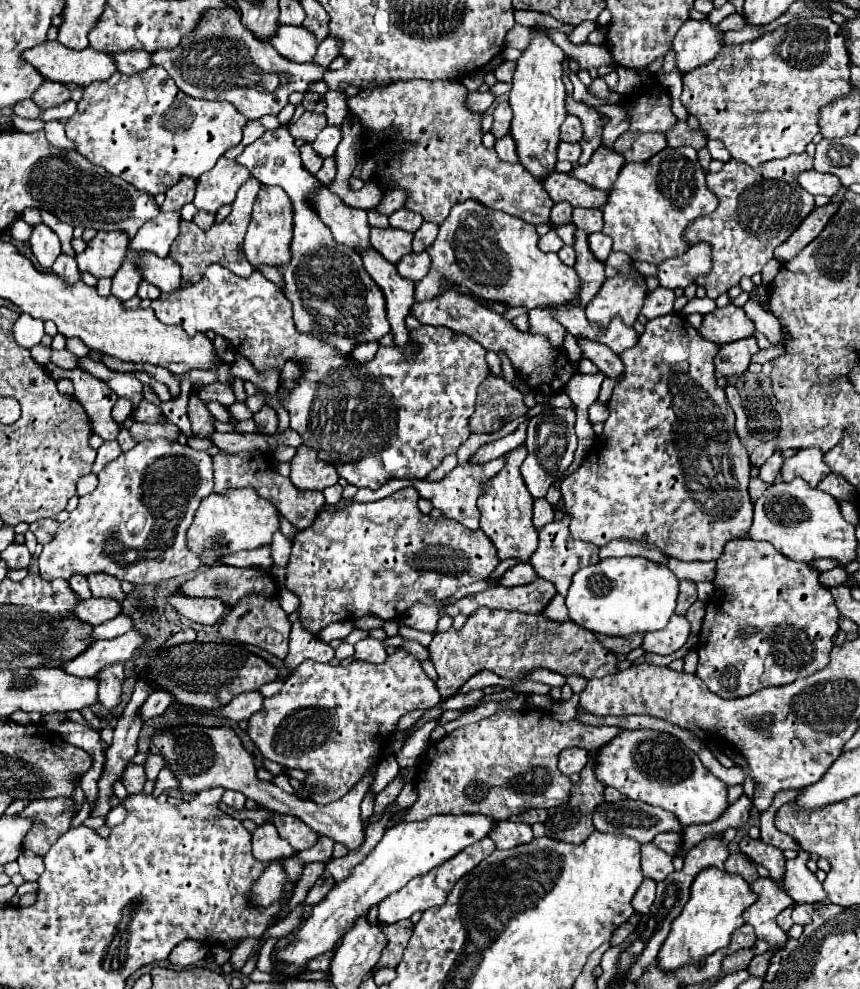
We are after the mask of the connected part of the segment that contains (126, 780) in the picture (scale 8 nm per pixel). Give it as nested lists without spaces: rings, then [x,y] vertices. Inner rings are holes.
[[[128,765],[126,771],[122,773],[122,783],[128,789],[128,793],[140,793],[144,783],[146,783],[146,775],[144,775],[144,767],[142,765]]]

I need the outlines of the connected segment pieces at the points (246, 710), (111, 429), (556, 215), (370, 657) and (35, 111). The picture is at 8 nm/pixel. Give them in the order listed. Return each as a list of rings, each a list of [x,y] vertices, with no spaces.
[[[250,691],[250,693],[240,693],[238,697],[234,697],[234,701],[230,701],[230,705],[214,711],[216,715],[224,715],[232,721],[242,721],[242,719],[248,719],[252,713],[260,711],[262,709],[262,703],[264,703],[264,697],[260,691]]]
[[[48,363],[46,371],[56,379],[62,379],[62,377],[72,379],[74,389],[76,389],[76,399],[84,405],[86,415],[90,417],[90,423],[92,423],[92,431],[96,435],[100,435],[104,441],[116,439],[118,423],[112,421],[110,411],[112,411],[112,405],[116,403],[118,395],[104,381],[96,379],[94,375],[86,373],[84,369],[66,371],[66,369],[56,367],[54,363]]]
[[[566,201],[554,203],[552,213],[550,213],[550,219],[554,221],[554,225],[562,225],[566,221],[572,221],[572,205],[566,203]]]
[[[364,639],[360,643],[354,645],[356,653],[354,653],[354,659],[360,659],[360,661],[370,661],[370,663],[384,663],[386,661],[386,649],[382,645],[382,641],[378,639]]]
[[[22,101],[22,105],[16,105],[14,107],[14,113],[18,117],[24,117],[24,119],[38,119],[40,117],[40,107],[34,103],[34,101]]]

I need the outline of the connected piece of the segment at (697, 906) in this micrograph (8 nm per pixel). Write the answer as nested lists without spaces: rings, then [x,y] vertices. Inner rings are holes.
[[[704,869],[692,883],[690,899],[682,913],[672,921],[668,939],[658,953],[658,969],[664,973],[676,973],[678,969],[694,963],[704,965],[704,959],[718,949],[728,947],[732,933],[742,927],[742,913],[756,901],[750,885],[738,875],[726,875],[720,869]]]

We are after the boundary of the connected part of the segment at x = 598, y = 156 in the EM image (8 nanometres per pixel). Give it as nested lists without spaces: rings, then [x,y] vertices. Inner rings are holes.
[[[600,147],[592,159],[582,165],[582,167],[574,167],[570,171],[570,175],[574,175],[576,179],[582,179],[584,183],[596,187],[596,189],[604,189],[604,191],[610,191],[620,169],[624,165],[624,157],[614,153],[612,149],[606,149],[606,147]]]

